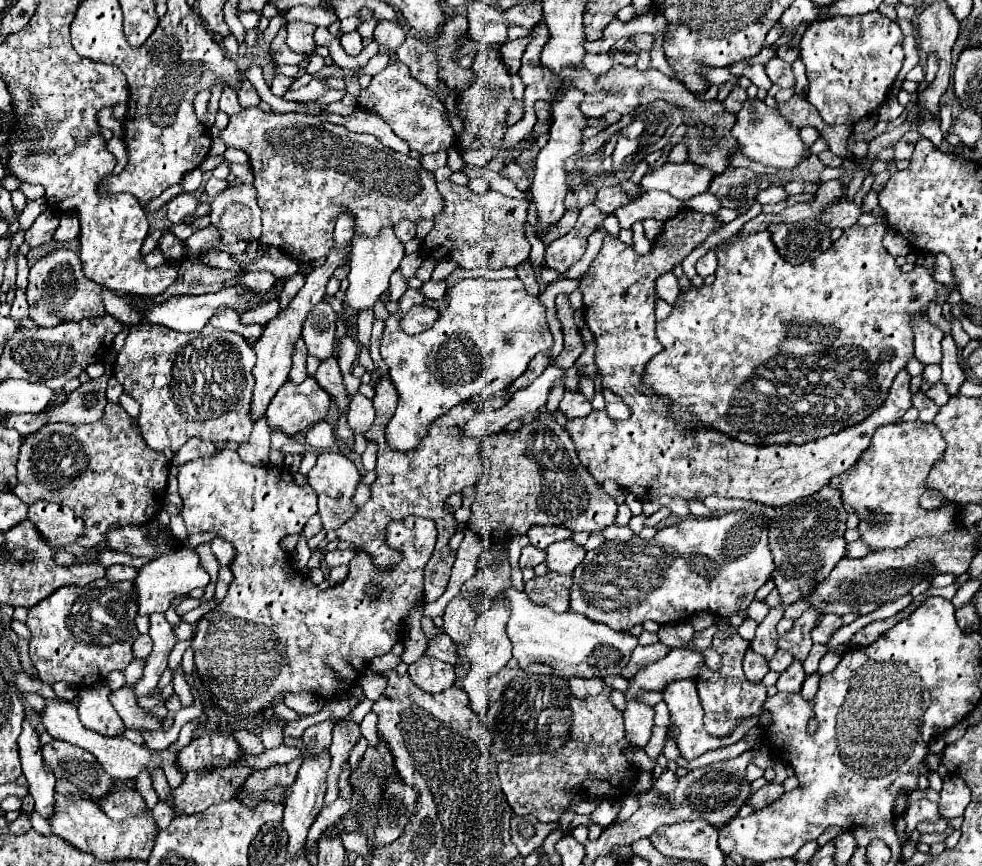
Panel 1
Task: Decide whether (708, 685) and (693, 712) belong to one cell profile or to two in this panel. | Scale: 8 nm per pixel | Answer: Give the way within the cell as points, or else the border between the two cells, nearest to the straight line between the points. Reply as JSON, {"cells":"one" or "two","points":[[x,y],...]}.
{"cells":"two","points":[[696,680],[701,705],[703,705],[704,709],[704,726],[708,734],[714,736],[730,735],[744,718],[760,716]]}

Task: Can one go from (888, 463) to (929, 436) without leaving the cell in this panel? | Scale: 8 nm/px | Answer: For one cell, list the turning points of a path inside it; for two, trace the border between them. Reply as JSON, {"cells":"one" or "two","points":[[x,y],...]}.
{"cells":"one","points":[[907,451]]}

